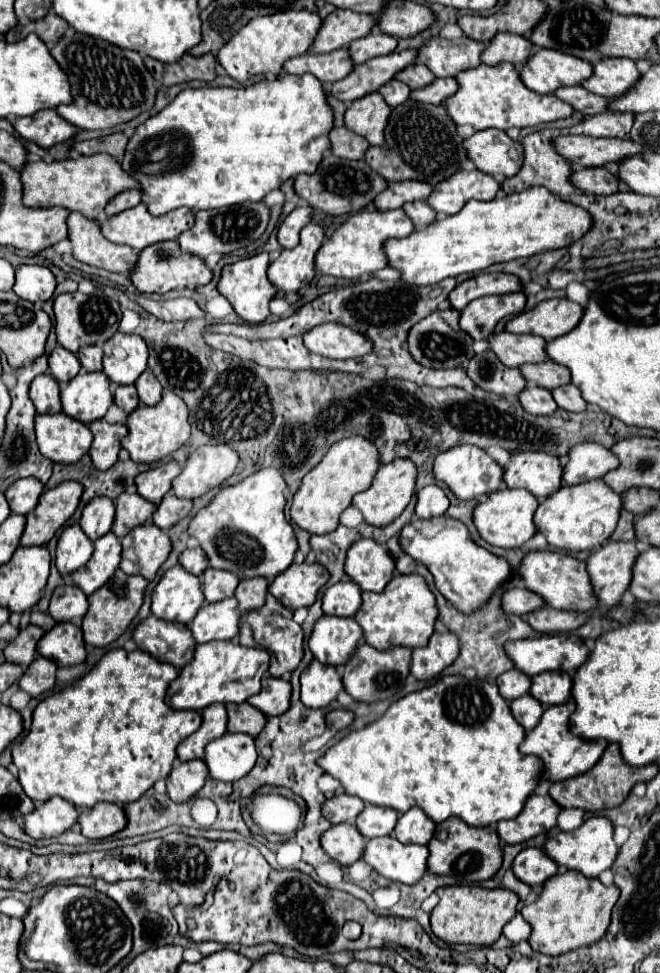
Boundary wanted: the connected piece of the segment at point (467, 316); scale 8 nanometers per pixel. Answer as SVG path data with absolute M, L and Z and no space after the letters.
M512 292L506 296L482 296L462 310L460 328L468 332L474 340L486 340L504 316L520 314L524 306L524 292Z

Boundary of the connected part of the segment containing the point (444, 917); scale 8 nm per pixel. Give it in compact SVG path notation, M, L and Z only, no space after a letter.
M444 886L436 890L440 902L430 914L432 932L448 944L474 944L474 946L492 946L506 922L516 914L520 898L512 890L502 888L482 888L482 886Z

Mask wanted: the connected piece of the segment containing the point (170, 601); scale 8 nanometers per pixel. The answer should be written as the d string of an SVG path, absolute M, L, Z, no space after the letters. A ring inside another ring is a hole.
M180 564L170 568L152 592L152 614L160 620L188 624L204 606L202 582Z

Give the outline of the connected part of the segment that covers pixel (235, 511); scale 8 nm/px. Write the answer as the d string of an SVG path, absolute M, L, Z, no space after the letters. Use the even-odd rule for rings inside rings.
M266 468L250 474L236 486L222 488L190 522L188 532L206 552L210 566L234 572L238 578L274 578L284 572L298 550L290 522L284 516L286 482L278 470Z

